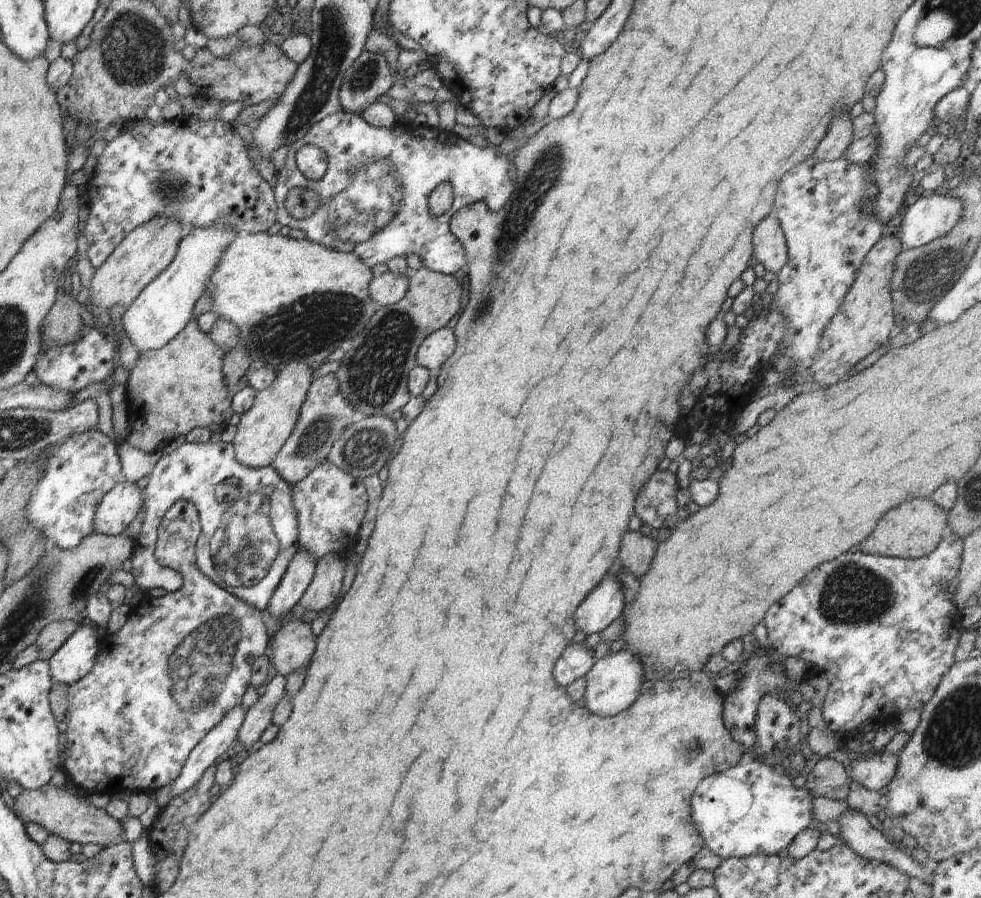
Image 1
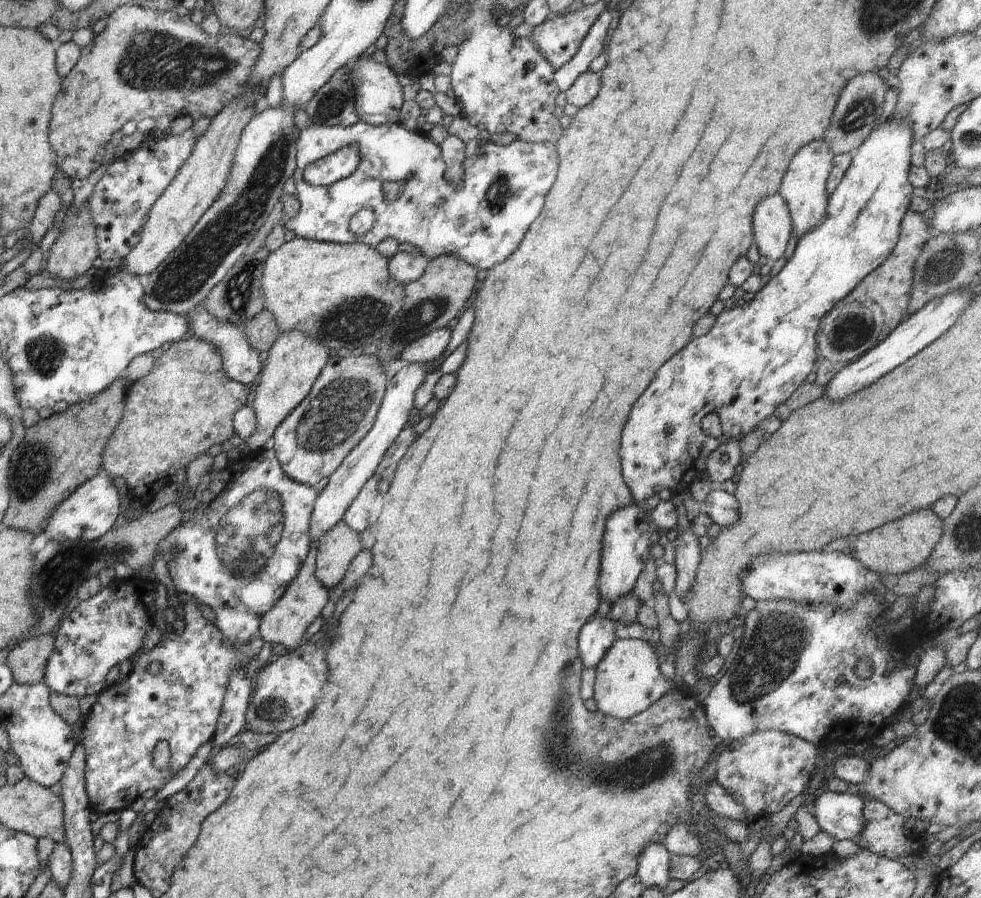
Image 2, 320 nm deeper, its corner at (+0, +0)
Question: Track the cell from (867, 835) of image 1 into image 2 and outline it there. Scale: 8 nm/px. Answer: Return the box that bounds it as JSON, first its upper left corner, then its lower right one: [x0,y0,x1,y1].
[814,791,865,843]

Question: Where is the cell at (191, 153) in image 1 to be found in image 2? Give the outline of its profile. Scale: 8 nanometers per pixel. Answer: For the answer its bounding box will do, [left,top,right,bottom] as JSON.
[88,128,197,262]

